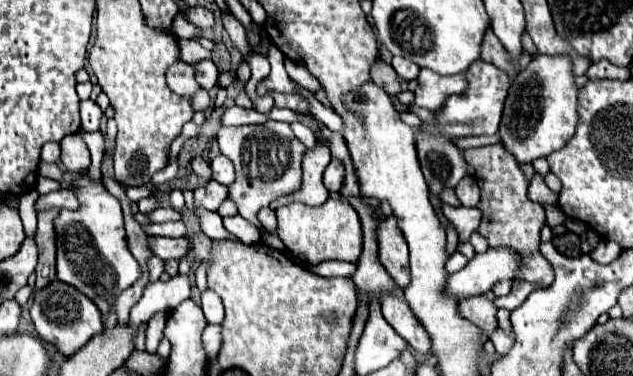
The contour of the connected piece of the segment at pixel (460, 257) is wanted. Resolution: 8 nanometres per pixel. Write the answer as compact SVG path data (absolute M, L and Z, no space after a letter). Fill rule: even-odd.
M456 251L450 256L448 262L446 262L446 269L448 270L449 274L453 274L464 268L467 262L468 259L461 252Z

